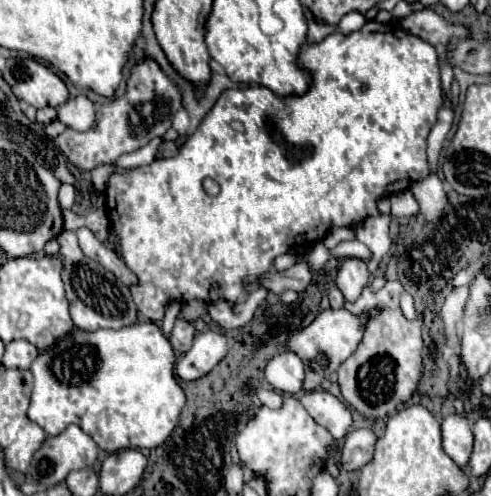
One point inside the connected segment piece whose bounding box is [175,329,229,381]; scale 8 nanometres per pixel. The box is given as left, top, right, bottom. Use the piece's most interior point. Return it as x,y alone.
209,348

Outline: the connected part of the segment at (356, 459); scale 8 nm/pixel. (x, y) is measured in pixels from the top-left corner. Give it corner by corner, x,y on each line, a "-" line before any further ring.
355,429
345,435
341,443
341,459
339,469
343,471
359,471
363,465
367,465
373,457
373,445
377,437
371,429

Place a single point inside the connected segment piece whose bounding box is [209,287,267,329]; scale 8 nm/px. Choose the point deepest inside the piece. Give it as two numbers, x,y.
229,317

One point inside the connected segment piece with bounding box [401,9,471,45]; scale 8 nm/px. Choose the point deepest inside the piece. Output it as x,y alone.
430,26

